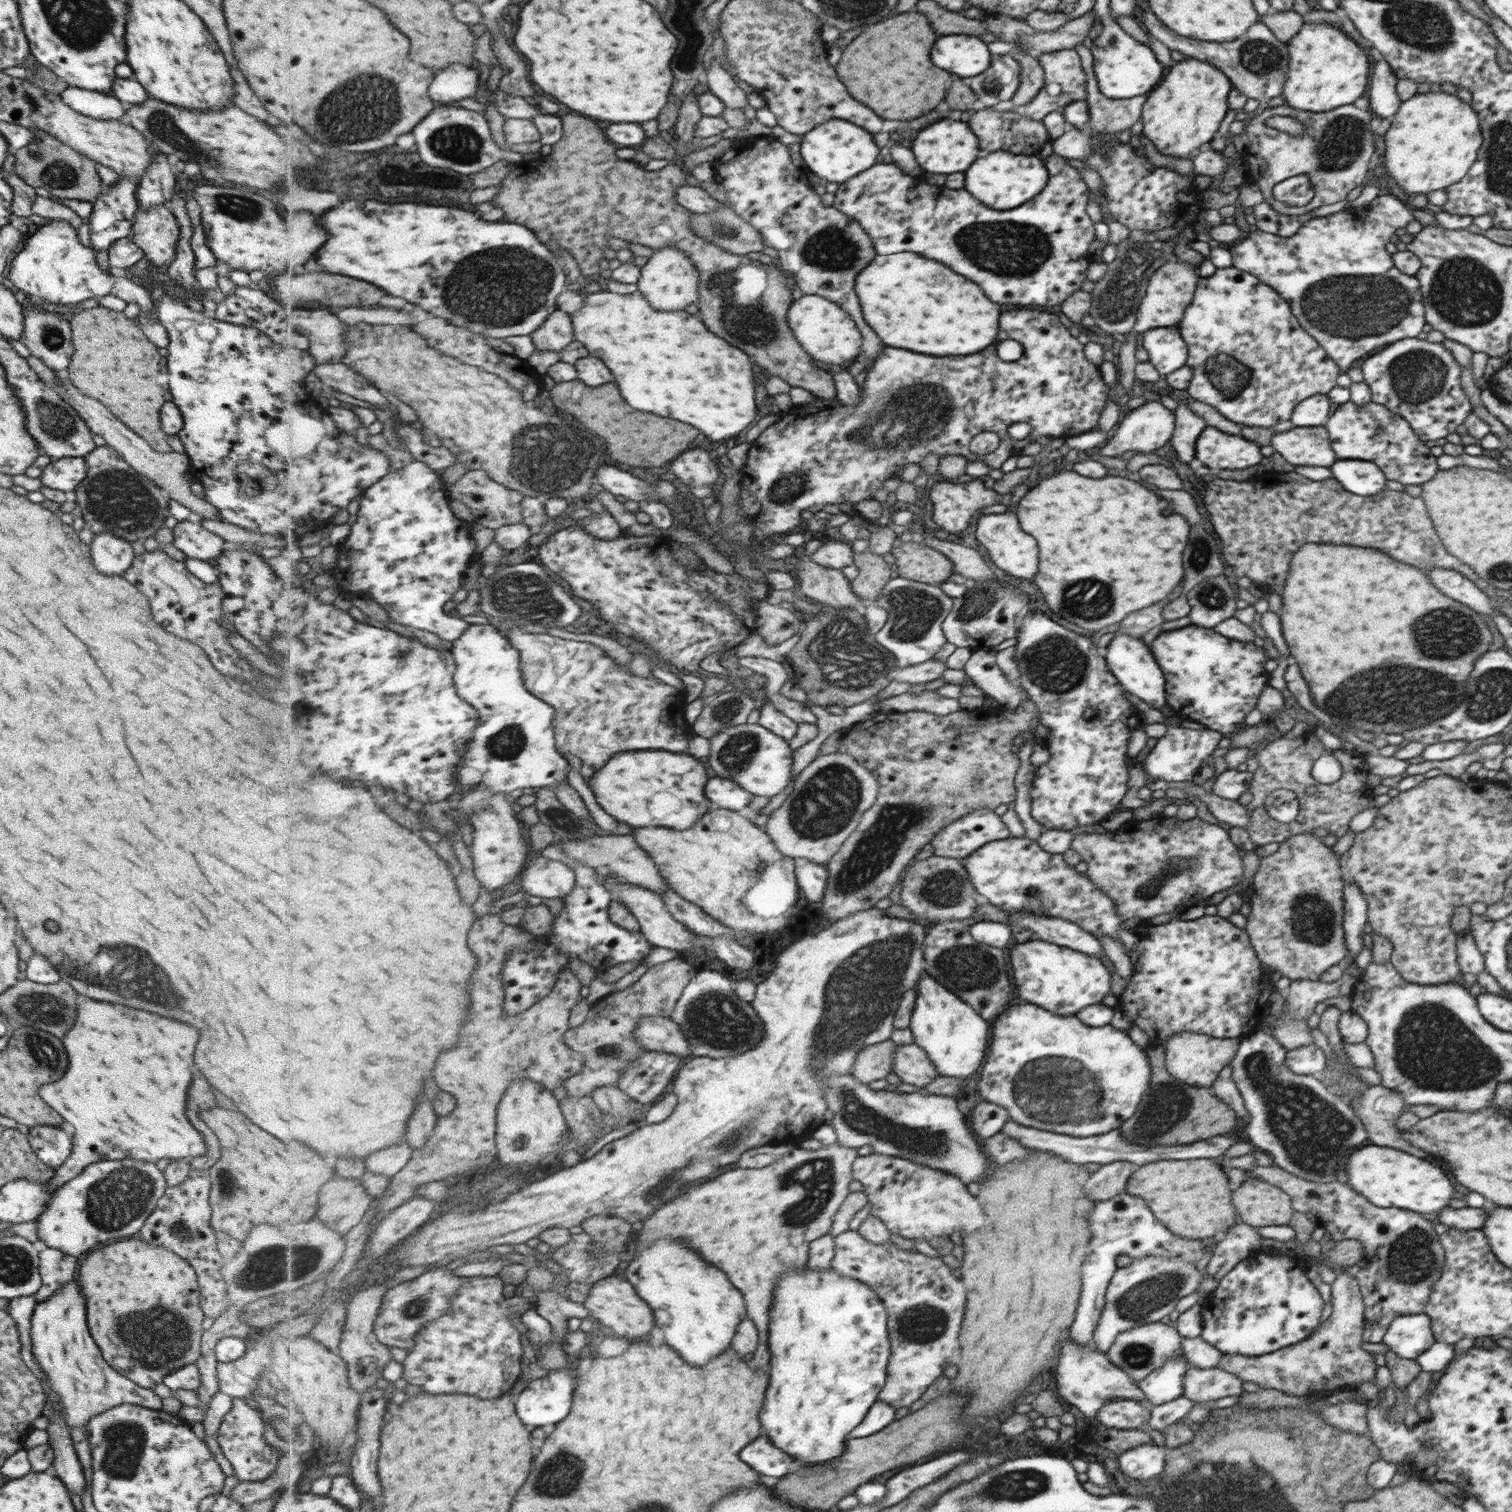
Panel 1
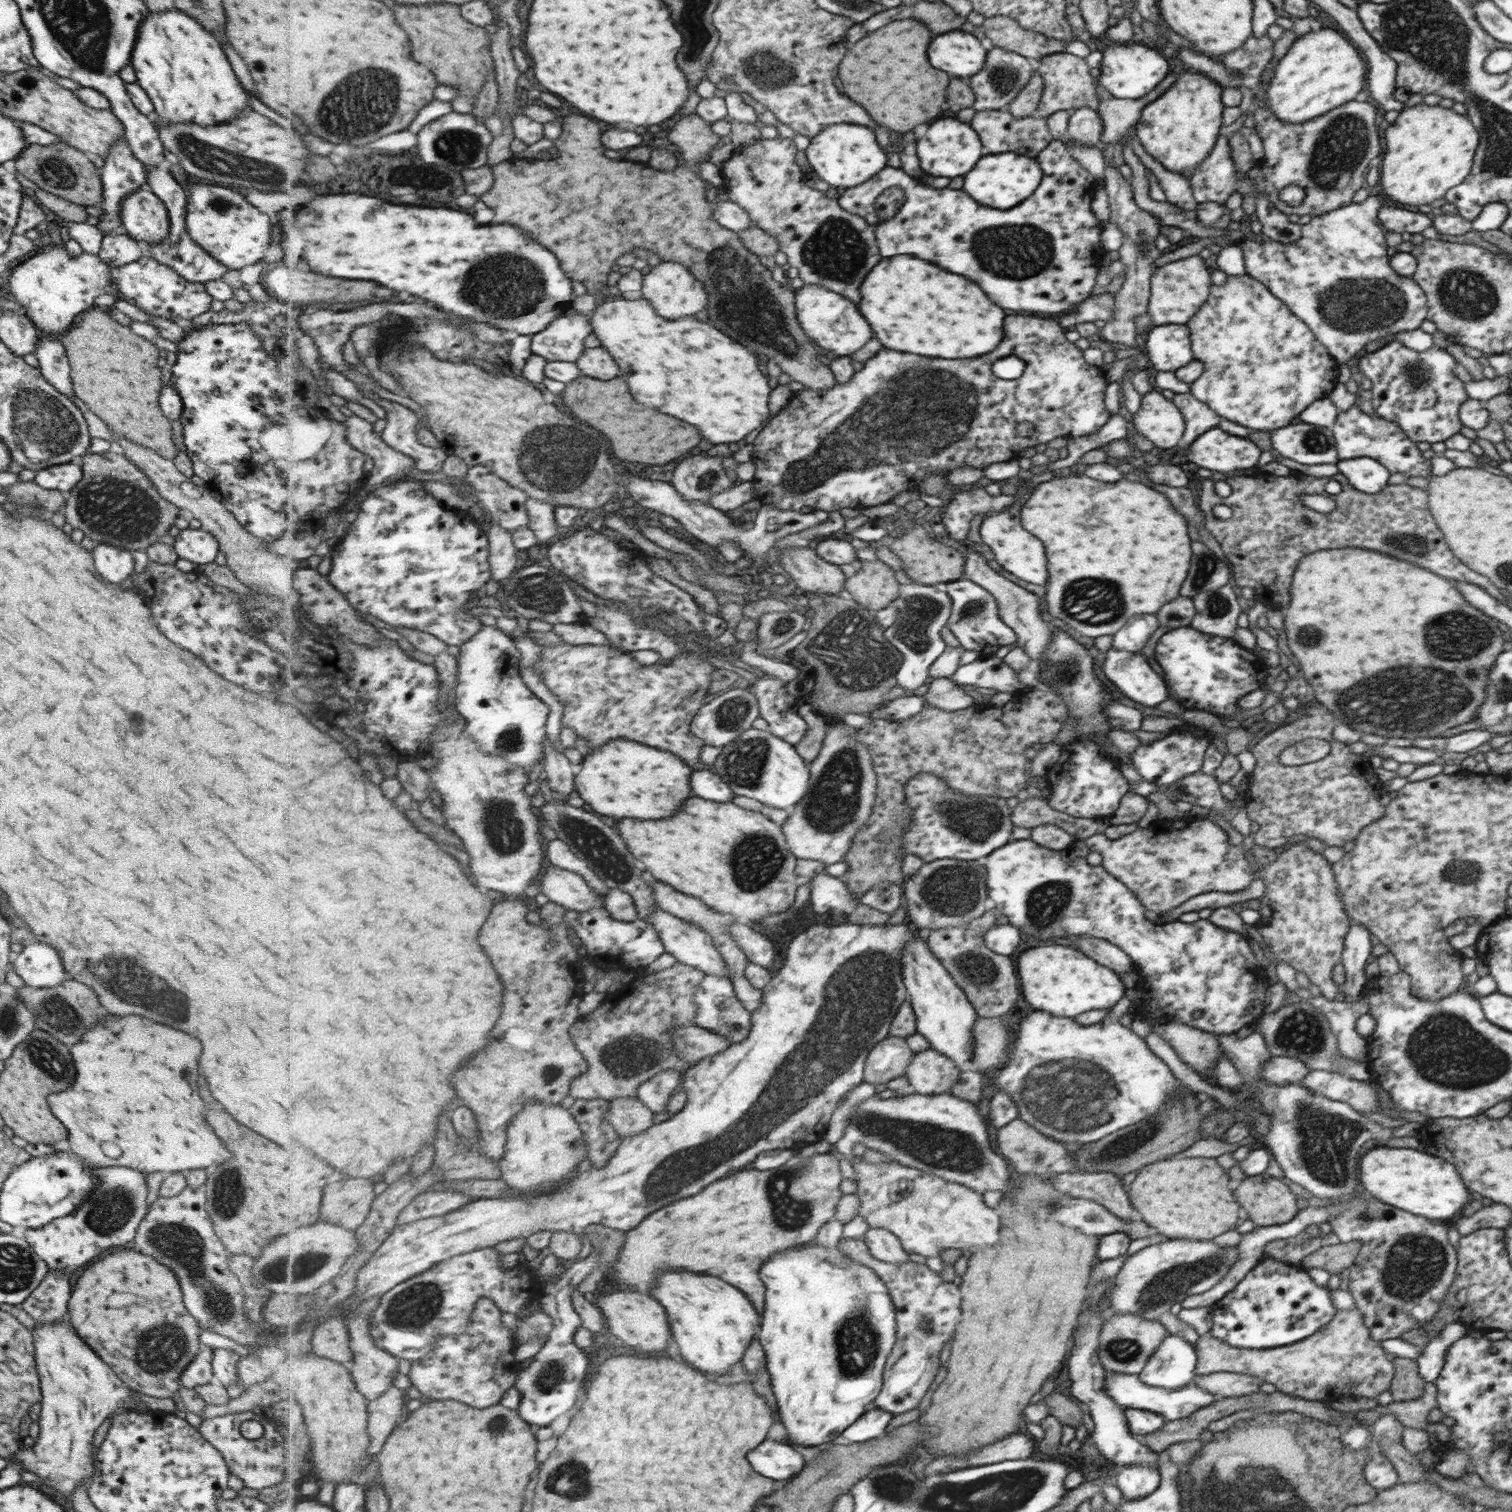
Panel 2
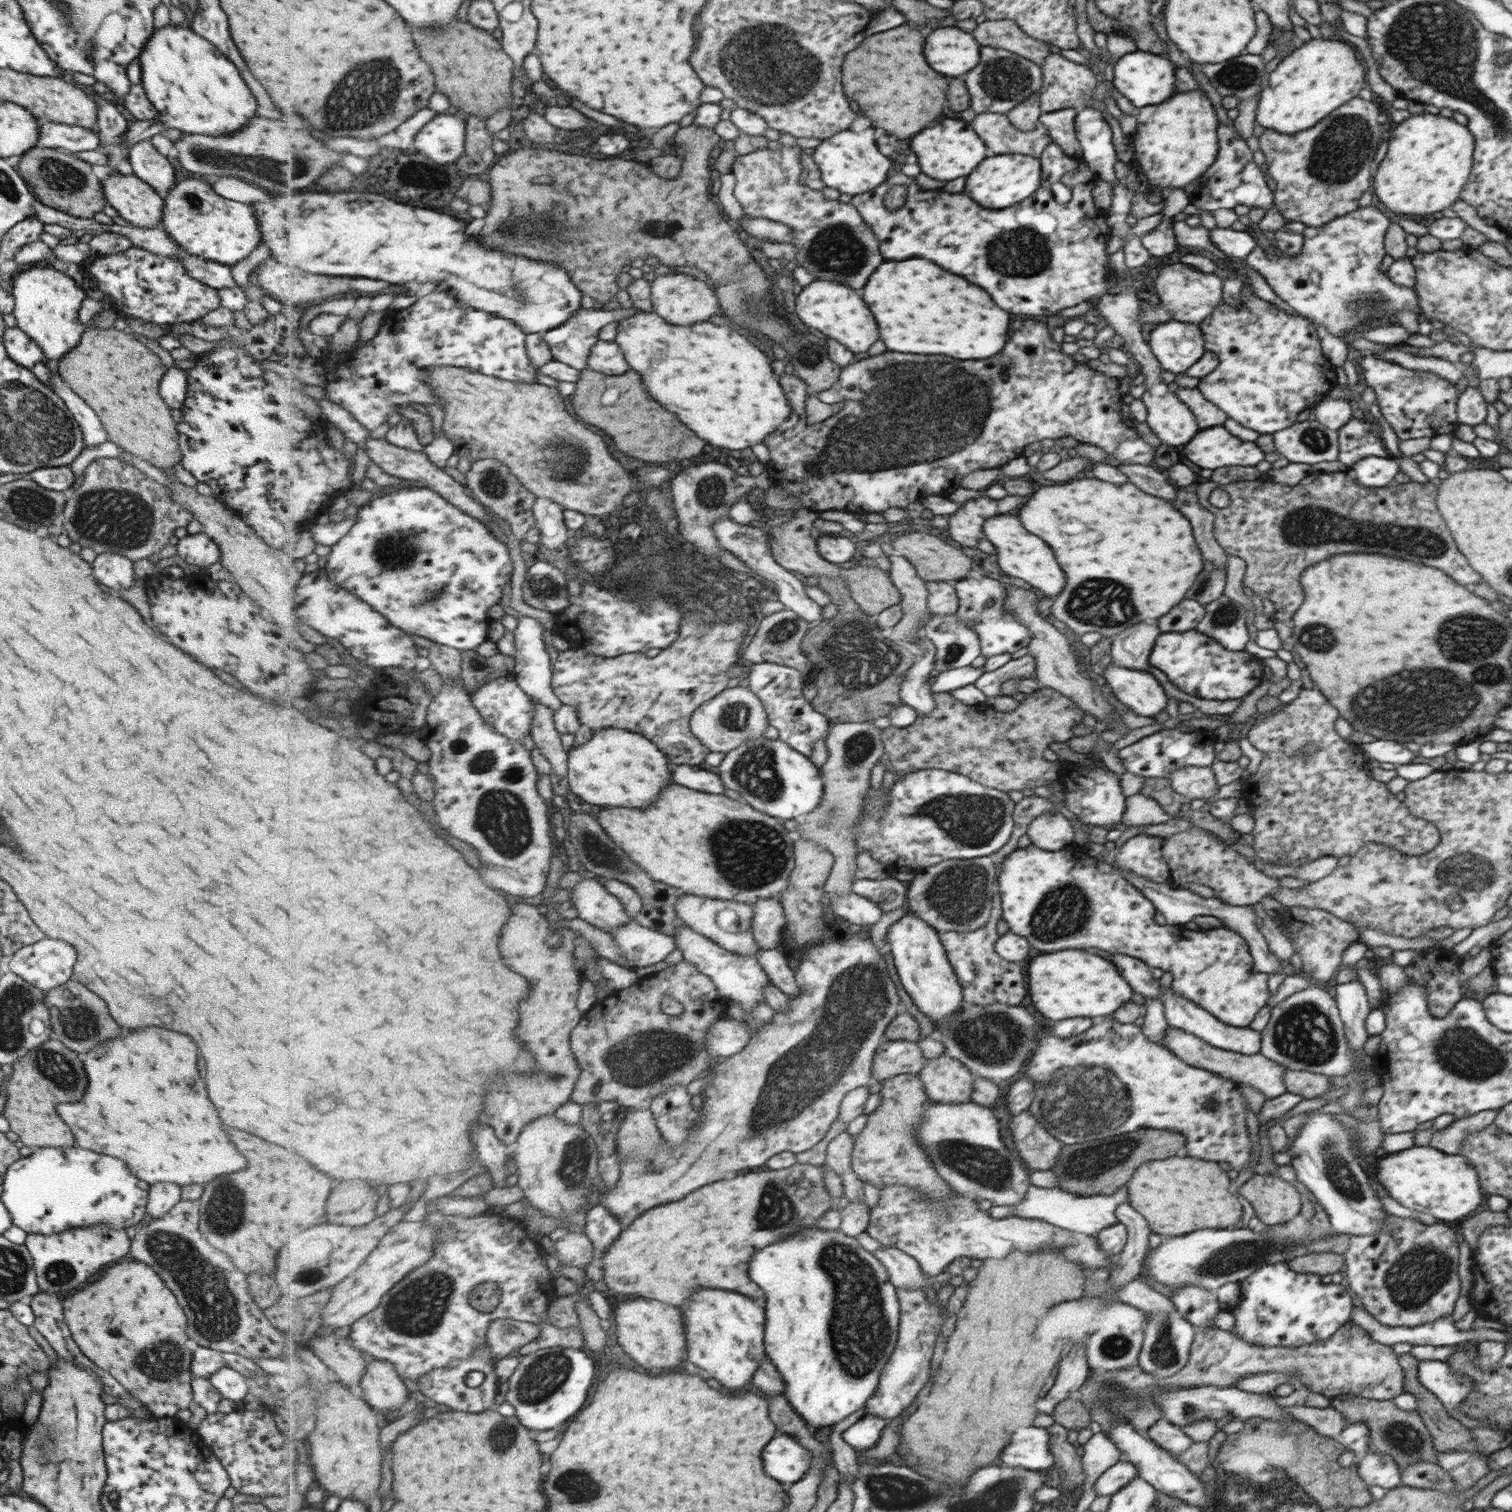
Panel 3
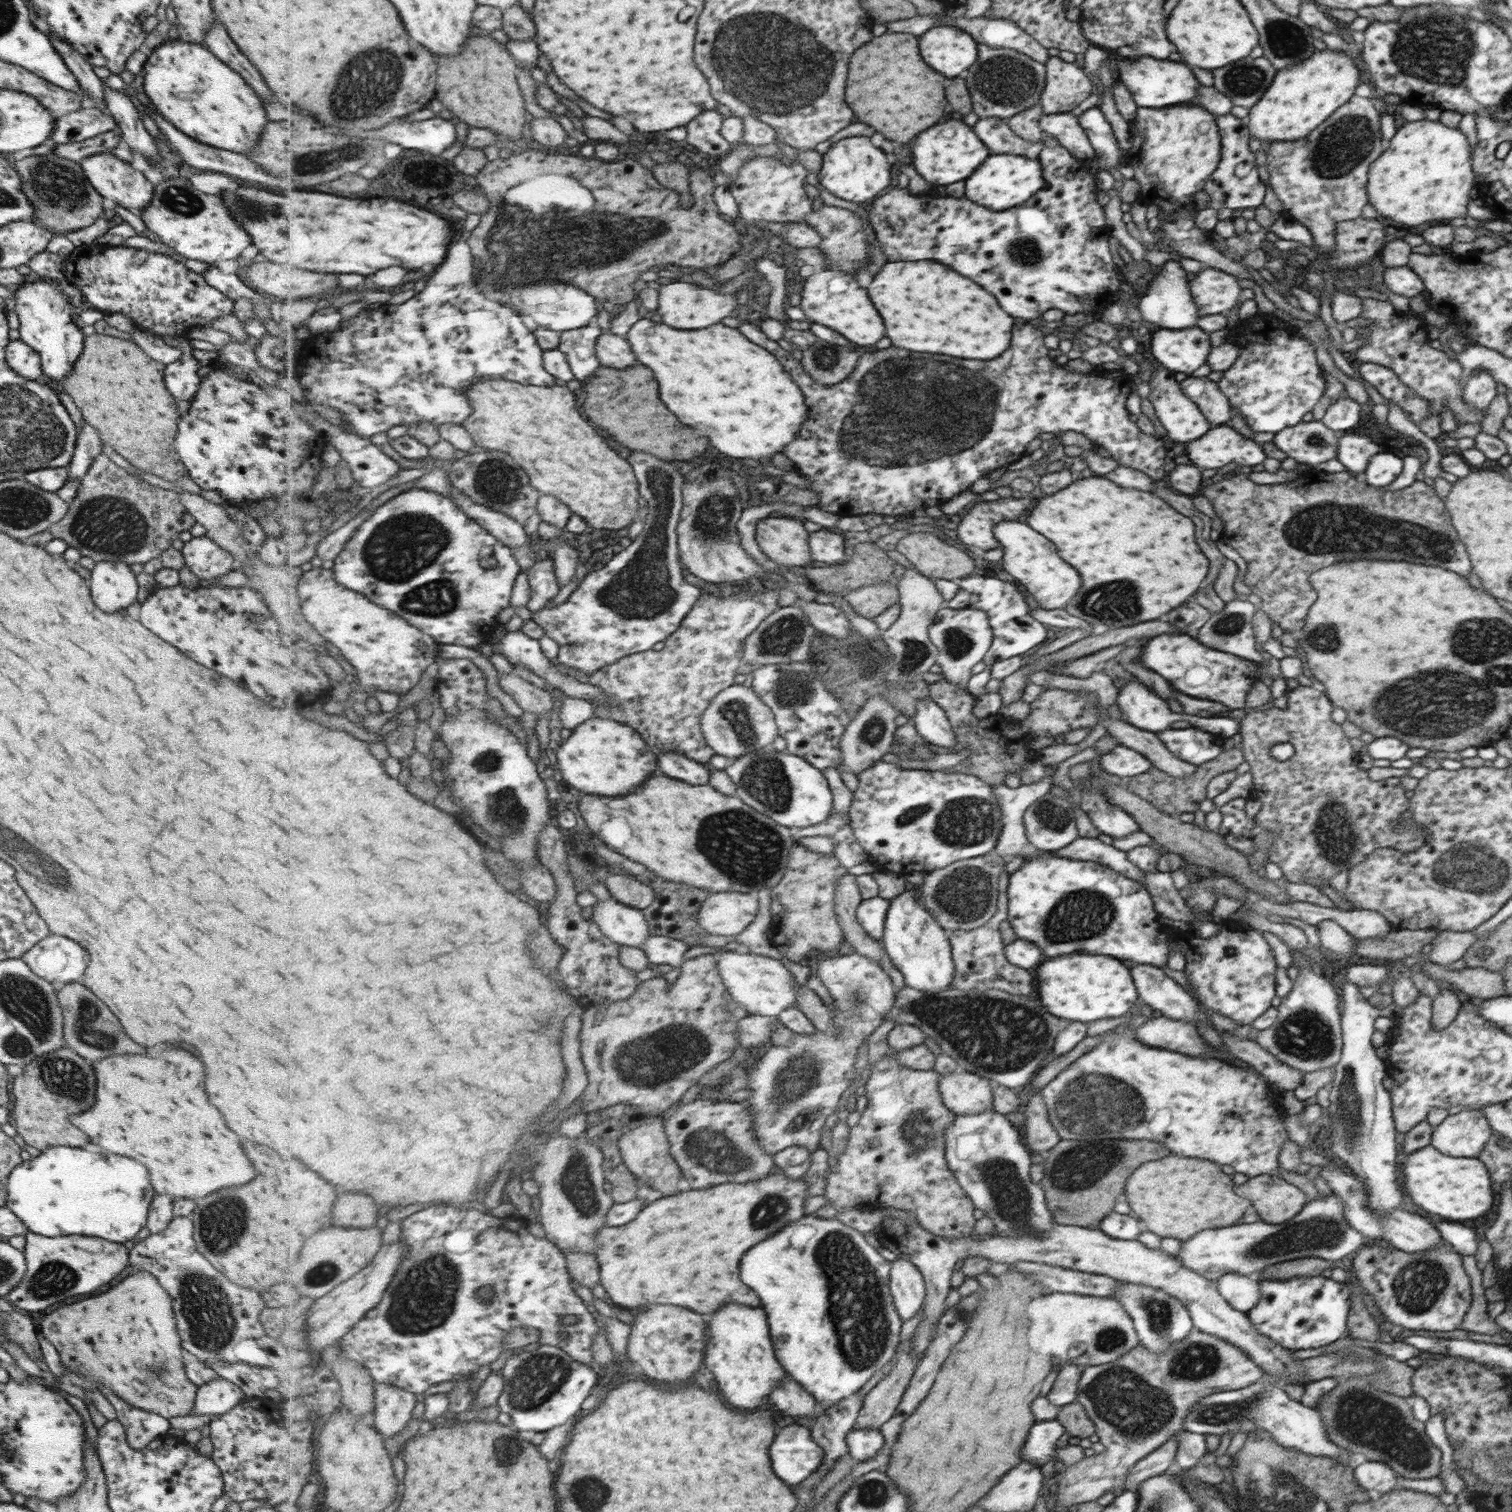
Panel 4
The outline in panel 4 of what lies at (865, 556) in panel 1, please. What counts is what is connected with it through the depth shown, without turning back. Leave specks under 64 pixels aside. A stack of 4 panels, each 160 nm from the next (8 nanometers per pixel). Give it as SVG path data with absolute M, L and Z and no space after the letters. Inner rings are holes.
M883 581L859 587L844 598L855 613L873 620L900 602L900 592L891 582Z

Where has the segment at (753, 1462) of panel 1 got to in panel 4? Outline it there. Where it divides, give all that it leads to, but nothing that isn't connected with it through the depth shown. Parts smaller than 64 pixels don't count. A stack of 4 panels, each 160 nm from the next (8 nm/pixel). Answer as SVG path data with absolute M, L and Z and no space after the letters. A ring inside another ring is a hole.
M787 1425L773 1442L773 1468L787 1484L798 1485L821 1466L827 1454L812 1438L811 1431Z

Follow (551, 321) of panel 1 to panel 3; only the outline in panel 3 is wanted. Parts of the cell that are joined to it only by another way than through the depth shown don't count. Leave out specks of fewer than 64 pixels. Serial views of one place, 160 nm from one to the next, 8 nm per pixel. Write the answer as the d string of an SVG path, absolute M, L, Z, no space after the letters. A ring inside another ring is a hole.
M636 308L630 309L582 309L574 312L569 321L565 322L559 328L547 331L542 334L542 339L549 344L553 356L558 361L570 364L577 370L584 371L588 368L588 360L592 354L592 348L600 341L600 332L604 326L610 322L618 322L624 318L634 315L634 312L639 312Z

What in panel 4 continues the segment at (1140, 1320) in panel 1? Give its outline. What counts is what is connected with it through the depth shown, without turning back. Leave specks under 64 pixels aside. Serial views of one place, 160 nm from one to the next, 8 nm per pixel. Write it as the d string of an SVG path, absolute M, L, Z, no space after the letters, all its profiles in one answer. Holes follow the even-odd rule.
M1333 1194L1325 1197L1318 1195L1309 1204L1305 1204L1304 1210L1291 1220L1281 1224L1267 1224L1265 1221L1255 1221L1253 1223L1237 1224L1229 1228L1215 1228L1215 1230L1205 1230L1197 1232L1197 1236L1192 1236L1187 1240L1180 1241L1180 1247L1176 1258L1185 1268L1199 1273L1203 1278L1215 1281L1224 1274L1257 1275L1264 1268L1271 1264L1281 1263L1288 1260L1295 1260L1309 1257L1320 1257L1329 1261L1339 1260L1347 1256L1349 1252L1355 1252L1363 1243L1369 1241L1362 1234L1350 1227L1342 1215L1342 1202Z

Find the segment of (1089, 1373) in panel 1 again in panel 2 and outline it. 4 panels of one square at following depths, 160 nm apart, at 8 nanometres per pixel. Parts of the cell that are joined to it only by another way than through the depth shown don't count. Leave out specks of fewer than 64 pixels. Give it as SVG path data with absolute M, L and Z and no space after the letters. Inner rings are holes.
M1107 1371L1107 1374L1104 1372L1104 1382L1103 1393L1111 1398L1115 1404L1124 1409L1133 1408L1155 1412L1155 1414L1163 1417L1165 1421L1187 1418L1199 1408L1209 1406L1209 1404L1213 1404L1218 1400L1217 1397L1213 1397L1205 1390L1199 1389L1193 1382L1177 1390L1169 1390L1142 1384L1139 1382L1137 1375L1113 1373L1111 1371Z

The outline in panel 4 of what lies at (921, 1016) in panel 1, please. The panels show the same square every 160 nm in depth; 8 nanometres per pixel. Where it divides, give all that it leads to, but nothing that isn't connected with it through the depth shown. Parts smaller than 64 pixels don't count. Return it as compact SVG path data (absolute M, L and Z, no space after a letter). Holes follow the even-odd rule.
M907 886L903 893L891 900L883 944L892 964L904 976L904 983L931 995L949 990L954 968L949 932L925 909L914 887Z

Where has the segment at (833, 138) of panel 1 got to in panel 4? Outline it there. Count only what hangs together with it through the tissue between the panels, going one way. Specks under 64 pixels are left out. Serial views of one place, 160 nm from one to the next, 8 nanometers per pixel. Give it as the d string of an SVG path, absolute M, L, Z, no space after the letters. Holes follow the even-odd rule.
M857 136L857 138L845 138L832 144L832 147L824 154L823 166L819 172L820 184L834 196L855 203L869 203L878 196L885 194L885 190L891 186L891 162L887 154L871 144L871 138Z

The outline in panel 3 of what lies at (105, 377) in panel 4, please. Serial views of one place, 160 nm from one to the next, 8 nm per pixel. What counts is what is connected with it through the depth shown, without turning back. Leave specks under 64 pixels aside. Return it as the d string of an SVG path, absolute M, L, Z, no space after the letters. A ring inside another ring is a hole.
M85 327L79 344L57 361L57 372L99 416L109 440L121 446L123 452L141 458L163 472L173 470L173 465L180 463L175 422L163 400L157 396L163 366L147 346L135 340L132 332L113 327L107 330Z

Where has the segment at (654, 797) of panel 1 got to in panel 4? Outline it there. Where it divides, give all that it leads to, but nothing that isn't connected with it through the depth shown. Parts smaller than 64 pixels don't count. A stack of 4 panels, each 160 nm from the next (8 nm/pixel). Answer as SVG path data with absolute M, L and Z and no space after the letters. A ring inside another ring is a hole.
M611 719L587 720L565 733L556 750L557 764L565 782L587 794L621 796L635 792L653 774L653 758L657 768L657 754L653 754L653 748L632 726Z

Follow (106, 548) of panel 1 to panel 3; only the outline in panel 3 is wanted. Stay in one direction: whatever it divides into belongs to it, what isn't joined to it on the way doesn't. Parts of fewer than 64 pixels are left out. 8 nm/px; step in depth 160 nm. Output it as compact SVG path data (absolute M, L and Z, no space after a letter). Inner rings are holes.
M101 552L93 560L92 575L97 582L111 589L111 594L129 588L134 584L136 576L133 574L132 562L113 554L114 552Z

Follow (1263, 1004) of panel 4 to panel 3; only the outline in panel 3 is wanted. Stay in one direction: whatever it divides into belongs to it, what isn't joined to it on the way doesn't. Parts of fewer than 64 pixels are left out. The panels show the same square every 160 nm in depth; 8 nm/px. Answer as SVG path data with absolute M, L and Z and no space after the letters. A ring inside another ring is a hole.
M1031 843L1025 848L1015 847L1000 861L997 875L1000 891L1001 909L1004 909L1004 922L1008 931L1025 936L1032 948L1043 952L1055 952L1063 948L1099 948L1105 952L1125 953L1137 960L1144 961L1149 968L1158 968L1170 972L1172 977L1170 990L1177 996L1186 996L1199 1008L1230 1027L1245 1028L1259 1014L1259 1008L1265 1004L1267 992L1267 974L1253 972L1251 957L1247 952L1247 942L1239 933L1227 927L1214 929L1187 930L1187 938L1179 934L1178 940L1172 932L1176 925L1157 926L1153 922L1153 904L1137 887L1125 880L1121 868L1095 860L1083 850L1082 846L1071 845L1061 851L1046 851Z

